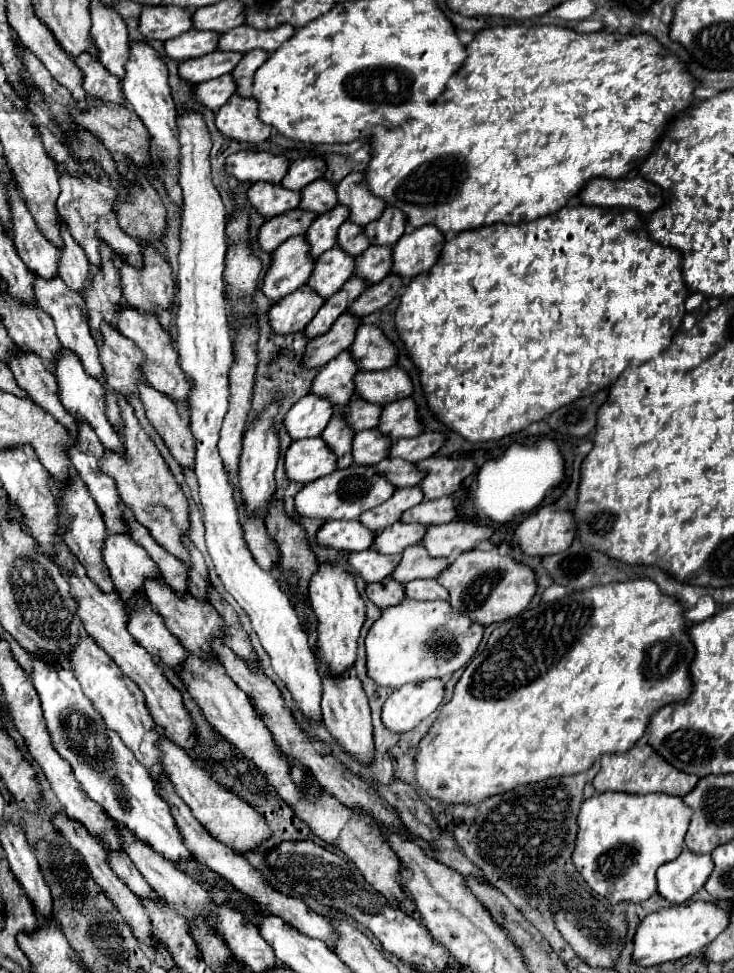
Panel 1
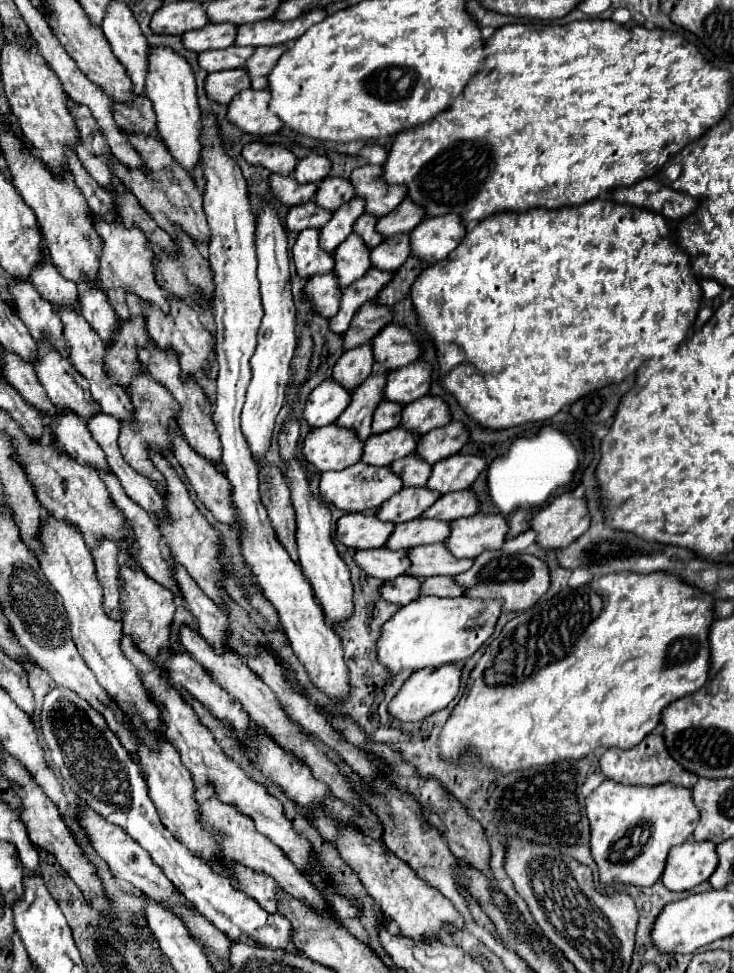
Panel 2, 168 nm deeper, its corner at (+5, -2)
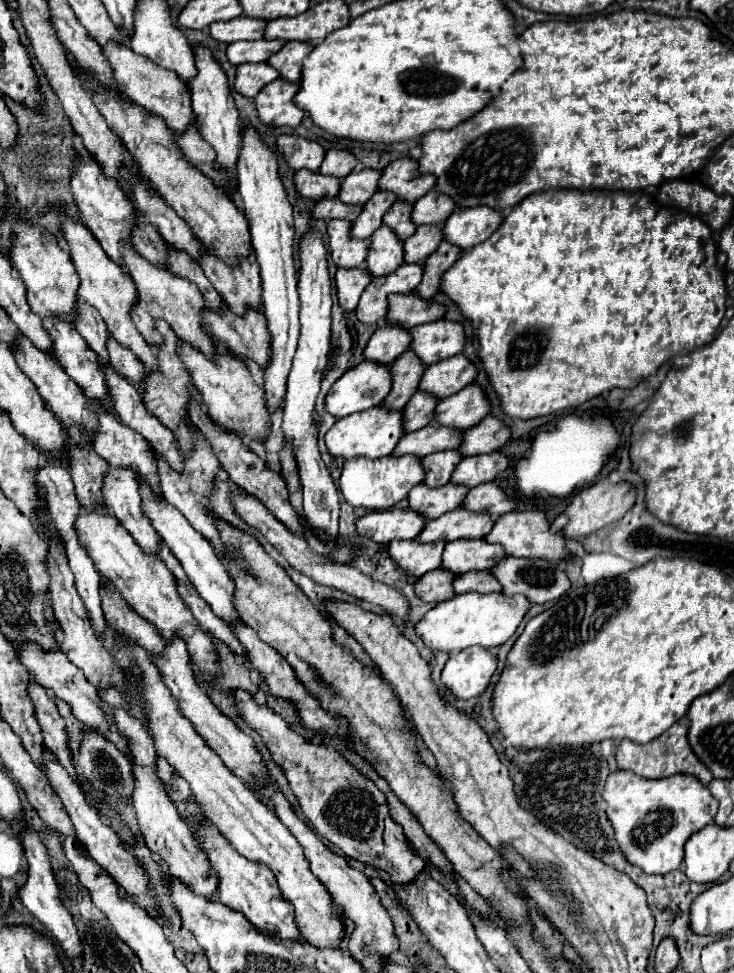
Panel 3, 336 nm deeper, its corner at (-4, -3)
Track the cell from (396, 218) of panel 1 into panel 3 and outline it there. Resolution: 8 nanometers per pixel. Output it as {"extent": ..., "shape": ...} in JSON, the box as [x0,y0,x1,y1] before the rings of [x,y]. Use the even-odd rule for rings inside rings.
{"extent":[413,188,457,226],"shape":[[[433,188],[431,192],[427,192],[423,198],[415,202],[413,222],[417,226],[419,224],[441,224],[447,220],[447,216],[451,216],[455,208],[457,208],[455,200],[451,200],[449,196],[443,196],[443,192]]]}

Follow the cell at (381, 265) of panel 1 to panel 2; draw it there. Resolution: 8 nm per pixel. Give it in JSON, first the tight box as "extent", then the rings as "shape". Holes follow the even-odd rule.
{"extent":[372,233,410,271],"shape":[[[408,233],[394,235],[372,249],[372,267],[380,271],[396,271],[408,259],[408,255],[410,255]]]}

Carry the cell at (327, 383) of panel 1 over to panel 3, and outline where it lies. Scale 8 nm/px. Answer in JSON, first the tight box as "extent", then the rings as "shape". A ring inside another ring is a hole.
{"extent":[365,324,411,364],"shape":[[[391,324],[379,326],[365,348],[365,360],[393,364],[411,346],[411,334],[407,328],[391,328]]]}

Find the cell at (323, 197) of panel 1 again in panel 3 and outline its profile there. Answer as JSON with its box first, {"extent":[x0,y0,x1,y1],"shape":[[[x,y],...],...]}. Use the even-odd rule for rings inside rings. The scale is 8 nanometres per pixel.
{"extent":[339,168,379,204],"shape":[[[363,168],[343,180],[339,200],[345,204],[365,204],[379,190],[379,170]]]}

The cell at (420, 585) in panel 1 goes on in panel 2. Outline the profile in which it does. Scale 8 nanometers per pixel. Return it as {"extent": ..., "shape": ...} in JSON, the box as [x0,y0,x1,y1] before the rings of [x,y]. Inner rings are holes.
{"extent":[420,577,462,597],"shape":[[[428,577],[420,585],[420,595],[438,595],[438,597],[460,597],[462,587],[454,583],[452,577]]]}

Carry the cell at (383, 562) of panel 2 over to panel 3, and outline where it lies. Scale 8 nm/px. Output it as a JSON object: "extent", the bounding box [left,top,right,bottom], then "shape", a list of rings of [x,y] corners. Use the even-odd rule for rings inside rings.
{"extent":[389,540,445,576],"shape":[[[393,540],[389,544],[389,556],[405,570],[409,570],[415,576],[423,576],[435,568],[441,566],[441,554],[443,554],[445,542],[431,542],[421,544],[417,540],[405,542],[405,540]]]}

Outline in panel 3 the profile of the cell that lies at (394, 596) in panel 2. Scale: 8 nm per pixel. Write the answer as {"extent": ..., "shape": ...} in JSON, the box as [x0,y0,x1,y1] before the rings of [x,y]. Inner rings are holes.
{"extent":[415,568,455,602],"shape":[[[437,568],[427,572],[419,582],[415,584],[415,594],[425,602],[443,602],[451,600],[455,596],[455,590],[451,588],[451,580],[455,580],[455,574],[445,572],[445,568]]]}

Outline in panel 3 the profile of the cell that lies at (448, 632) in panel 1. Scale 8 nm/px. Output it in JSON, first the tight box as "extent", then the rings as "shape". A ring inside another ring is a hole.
{"extent":[417,592,531,652],"shape":[[[477,592],[463,594],[431,608],[417,624],[417,634],[423,638],[427,646],[441,652],[461,652],[475,644],[483,648],[499,648],[515,634],[529,608],[531,602],[525,596],[477,594]]]}

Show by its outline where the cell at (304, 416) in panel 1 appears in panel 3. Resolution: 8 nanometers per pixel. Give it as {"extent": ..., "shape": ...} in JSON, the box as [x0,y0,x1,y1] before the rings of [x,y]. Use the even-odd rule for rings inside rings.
{"extent":[325,362,391,418],"shape":[[[361,362],[341,376],[329,390],[325,406],[335,418],[363,412],[385,400],[391,390],[391,366]]]}

